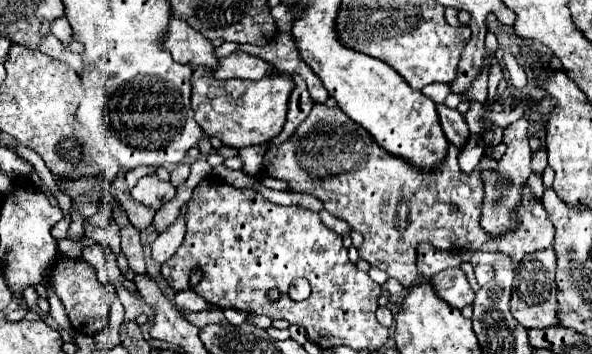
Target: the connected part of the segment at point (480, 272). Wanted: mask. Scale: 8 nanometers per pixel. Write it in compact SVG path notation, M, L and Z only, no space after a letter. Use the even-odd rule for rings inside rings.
M485 264L475 266L475 278L477 278L479 286L487 284L487 282L493 278L493 268L491 268L491 266L485 266Z

